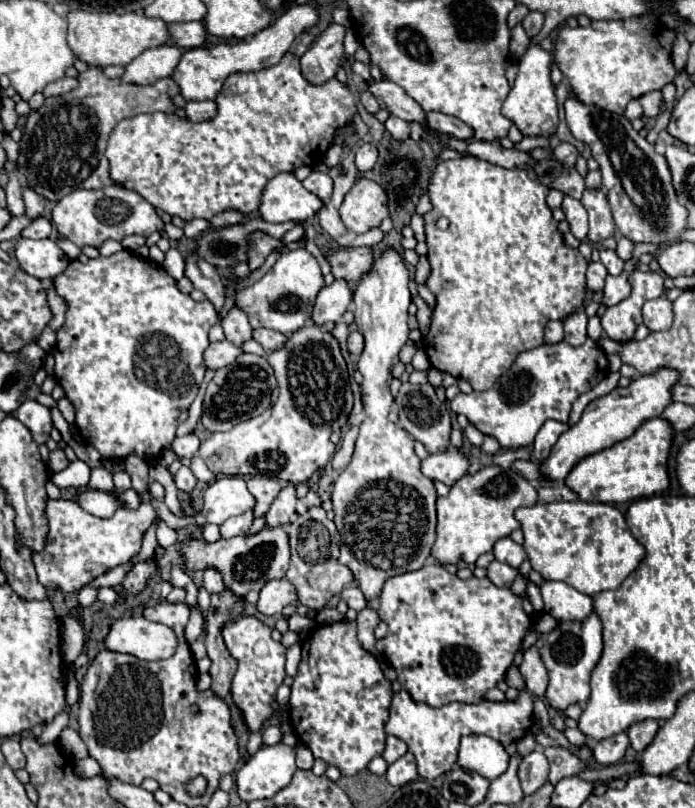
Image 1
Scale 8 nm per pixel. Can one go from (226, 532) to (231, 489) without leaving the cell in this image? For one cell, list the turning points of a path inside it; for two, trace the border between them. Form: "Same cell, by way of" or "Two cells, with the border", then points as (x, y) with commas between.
Two cells, with the border (220, 525), (223, 524), (225, 520), (228, 520), (233, 516), (238, 516), (240, 513), (246, 512), (248, 509), (254, 509)

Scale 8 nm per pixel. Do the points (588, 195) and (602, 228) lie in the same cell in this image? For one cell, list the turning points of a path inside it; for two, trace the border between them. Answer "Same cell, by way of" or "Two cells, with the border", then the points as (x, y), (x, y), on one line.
Same cell, by way of (606, 222)

